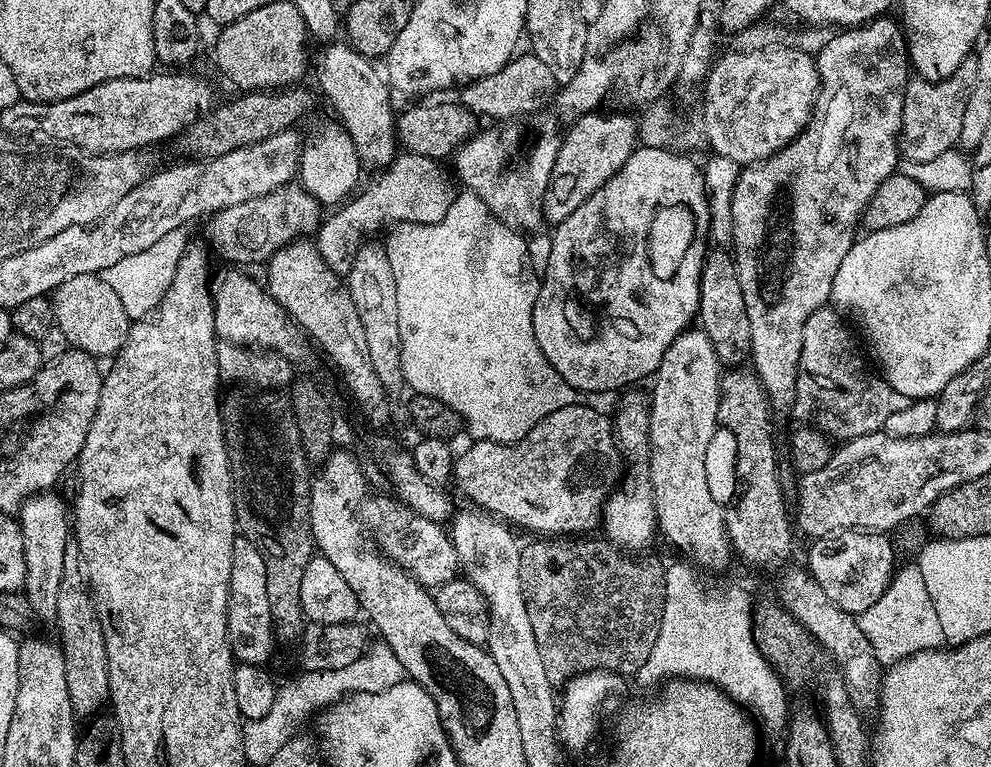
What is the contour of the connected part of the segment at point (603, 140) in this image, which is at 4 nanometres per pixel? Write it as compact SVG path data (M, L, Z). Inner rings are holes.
M586 112L571 121L572 129L563 133L558 158L550 170L550 180L543 198L544 218L549 225L561 224L594 190L598 190L618 172L638 147L638 120L624 112Z

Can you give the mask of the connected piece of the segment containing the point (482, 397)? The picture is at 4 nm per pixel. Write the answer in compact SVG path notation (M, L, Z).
M457 198L450 206L449 213L446 214L440 222L434 222L432 225L401 223L396 225L387 233L386 247L390 266L398 274L394 278L394 286L398 286L398 334L402 334L402 374L404 375L404 384L412 387L411 390L418 396L429 396L438 398L438 402L446 402L446 406L451 412L456 413L457 417L468 427L468 432L472 435L473 441L489 440L499 444L513 444L518 442L538 422L542 422L554 410L562 410L566 406L577 403L578 393L558 370L542 354L538 346L538 338L534 338L534 302L538 298L540 289L540 280L532 273L532 264L528 261L528 244L521 233L507 228L499 220L493 218L487 206L482 201L475 198Z

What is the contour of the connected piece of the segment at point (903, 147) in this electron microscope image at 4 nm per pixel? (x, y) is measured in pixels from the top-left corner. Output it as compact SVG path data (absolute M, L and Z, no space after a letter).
M955 74L935 82L921 78L909 79L904 90L898 133L898 152L903 159L930 162L930 158L938 158L938 154L953 151L954 145L960 139L966 98L970 98L969 77L962 75Z

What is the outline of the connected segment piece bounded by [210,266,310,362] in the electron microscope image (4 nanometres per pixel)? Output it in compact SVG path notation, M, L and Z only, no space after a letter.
M228 266L225 272L215 273L211 281L212 305L216 335L230 344L243 344L245 348L259 348L282 354L288 360L299 362L308 356L310 340L299 324L289 316L277 302L267 287L247 276L247 271L236 266Z

